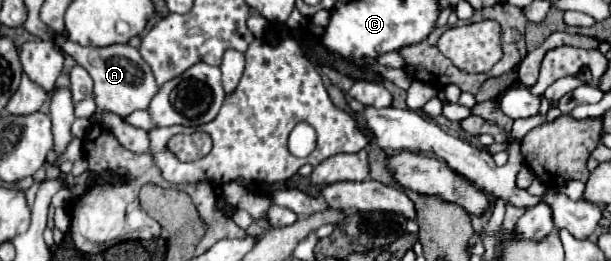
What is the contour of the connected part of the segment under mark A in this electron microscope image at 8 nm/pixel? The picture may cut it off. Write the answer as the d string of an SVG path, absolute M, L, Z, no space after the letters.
M56 38L58 44L66 54L70 54L80 66L88 70L88 74L94 78L94 98L98 104L96 114L90 118L92 122L100 122L102 112L114 112L118 116L128 116L134 110L144 110L152 96L158 92L158 86L154 82L154 74L150 66L140 56L138 48L132 48L130 44L112 44L104 48L96 46L78 46L76 42L68 42L62 38Z

